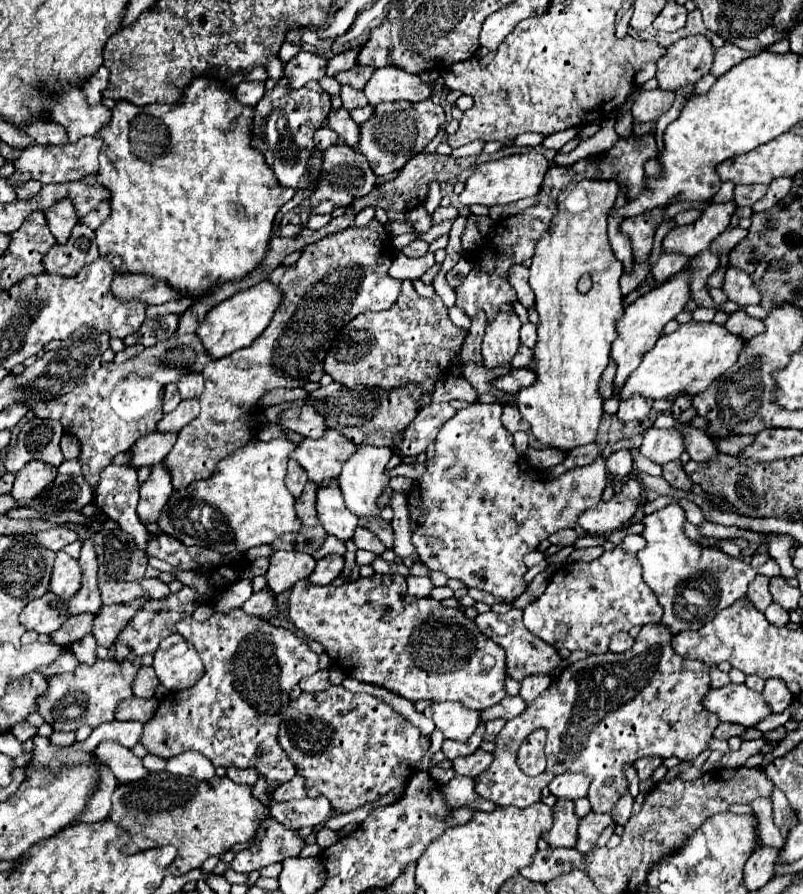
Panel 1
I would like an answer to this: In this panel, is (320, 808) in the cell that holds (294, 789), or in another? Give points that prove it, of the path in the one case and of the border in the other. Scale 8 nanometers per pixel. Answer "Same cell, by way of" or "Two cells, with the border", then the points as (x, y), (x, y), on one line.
Two cells, with the border (275, 790), (275, 793), (273, 793), (273, 799), (275, 799), (275, 801), (278, 802), (304, 799), (307, 796)

